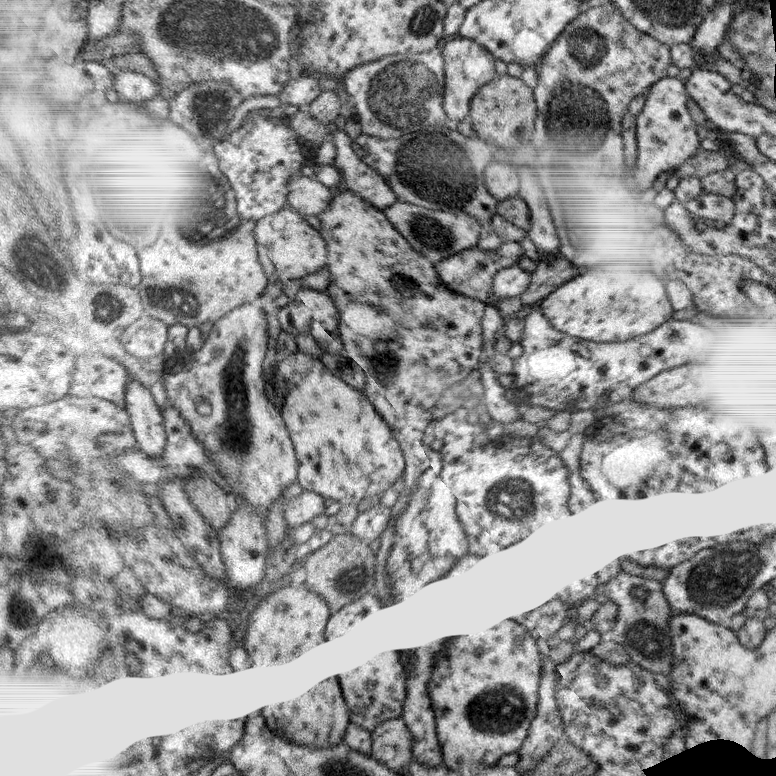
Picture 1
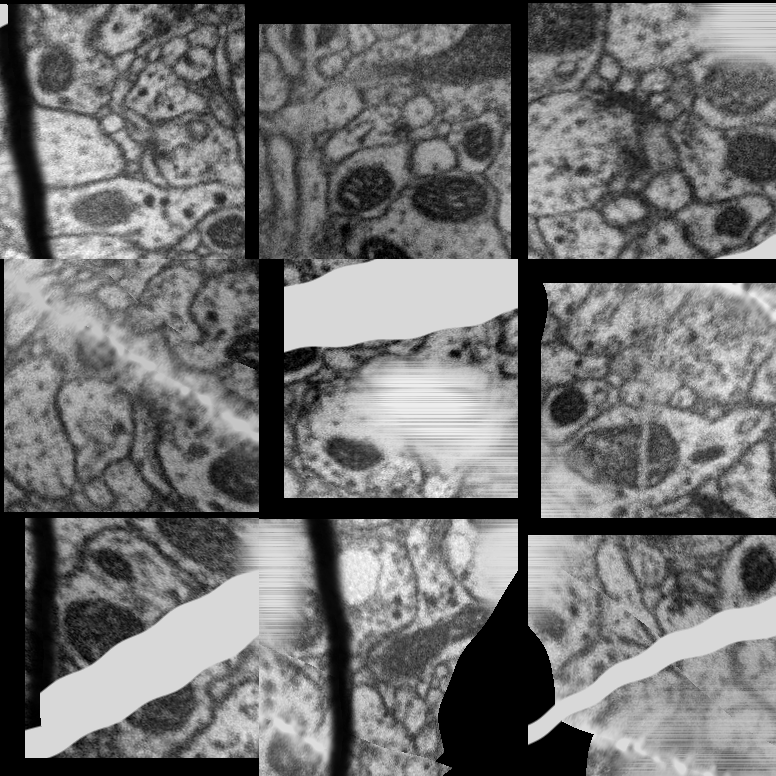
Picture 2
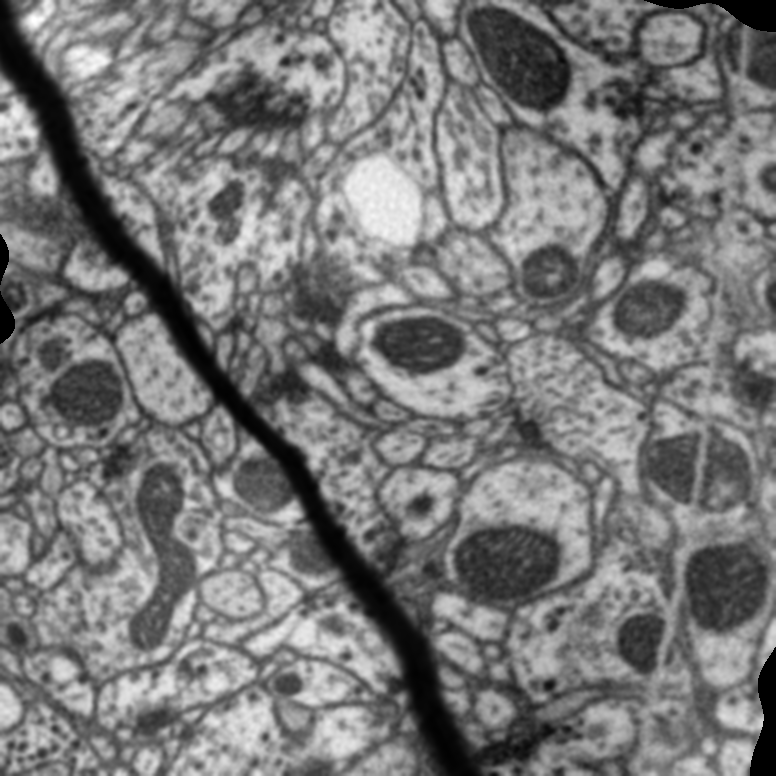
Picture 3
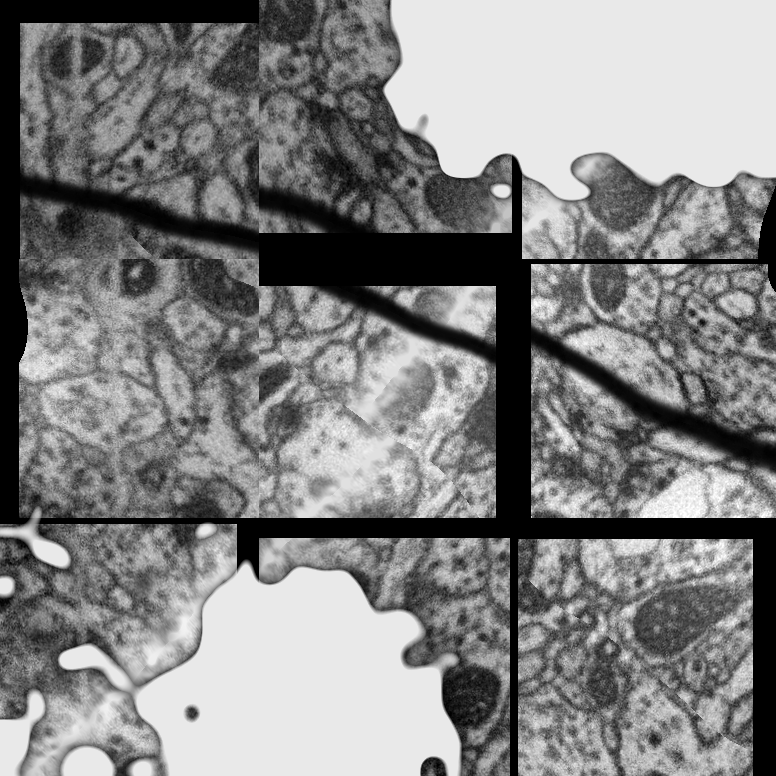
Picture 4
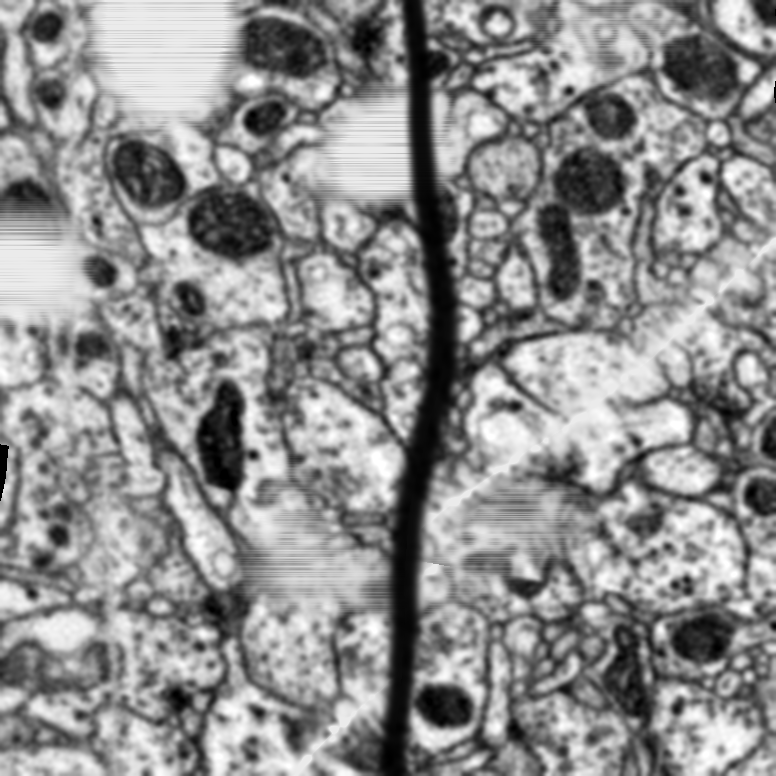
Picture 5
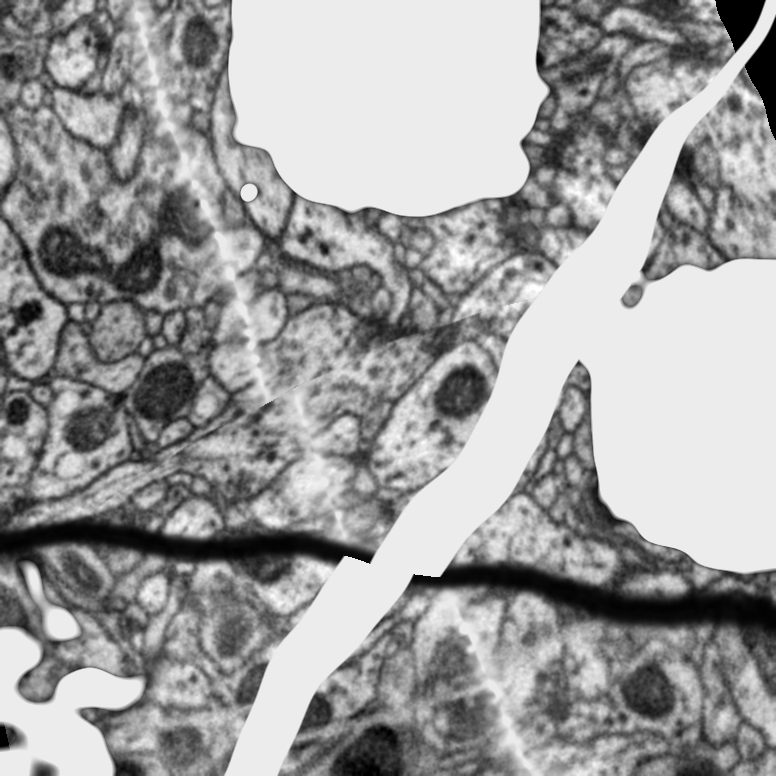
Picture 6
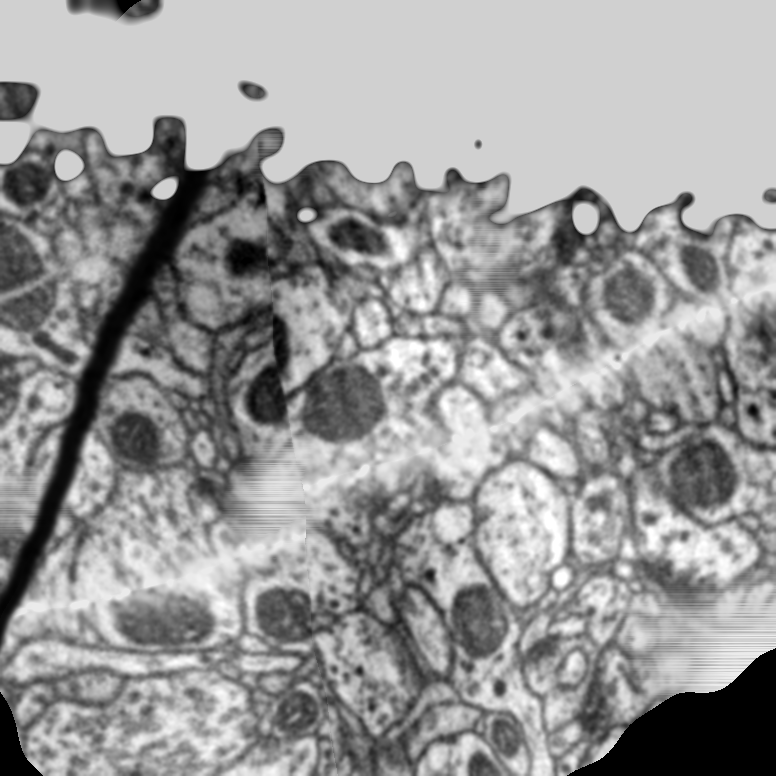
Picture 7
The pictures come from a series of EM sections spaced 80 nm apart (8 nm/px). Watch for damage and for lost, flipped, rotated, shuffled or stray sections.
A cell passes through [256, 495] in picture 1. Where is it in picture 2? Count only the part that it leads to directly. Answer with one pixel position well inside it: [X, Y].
[757, 573]

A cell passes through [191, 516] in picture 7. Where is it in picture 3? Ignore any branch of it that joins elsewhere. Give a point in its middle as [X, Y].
[371, 35]

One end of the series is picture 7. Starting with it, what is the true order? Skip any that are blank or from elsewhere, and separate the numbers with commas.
7, 2, 4, 1, 5, 6, 3

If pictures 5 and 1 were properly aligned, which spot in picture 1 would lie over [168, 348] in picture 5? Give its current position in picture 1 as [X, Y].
[173, 355]

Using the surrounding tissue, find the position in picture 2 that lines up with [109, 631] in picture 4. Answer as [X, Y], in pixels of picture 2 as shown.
[671, 428]

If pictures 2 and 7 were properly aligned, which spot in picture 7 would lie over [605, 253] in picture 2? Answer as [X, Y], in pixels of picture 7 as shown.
[419, 301]

